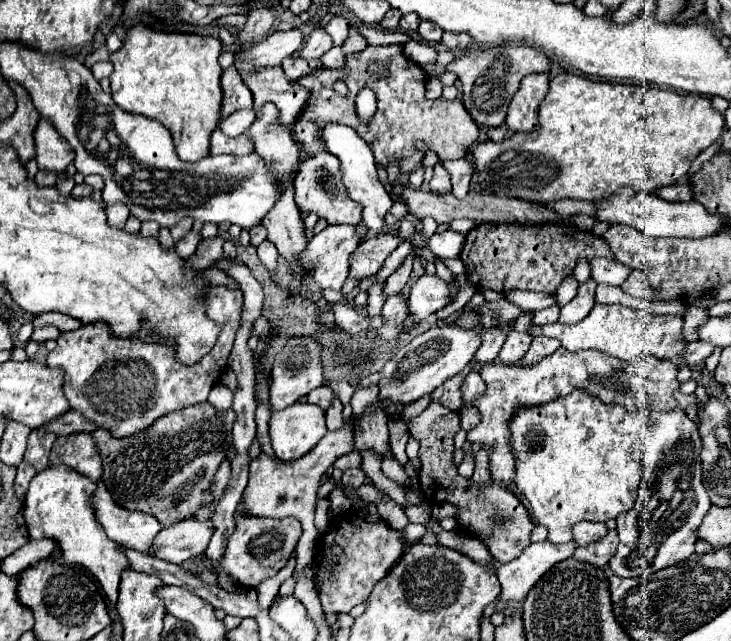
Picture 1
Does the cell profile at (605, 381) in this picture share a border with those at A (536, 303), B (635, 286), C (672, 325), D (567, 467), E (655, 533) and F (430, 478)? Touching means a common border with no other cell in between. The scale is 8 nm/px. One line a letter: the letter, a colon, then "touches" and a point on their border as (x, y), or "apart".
A: apart
B: apart
C: touches (619, 357)
D: touches (551, 402)
E: touches (666, 410)
F: touches (502, 485)

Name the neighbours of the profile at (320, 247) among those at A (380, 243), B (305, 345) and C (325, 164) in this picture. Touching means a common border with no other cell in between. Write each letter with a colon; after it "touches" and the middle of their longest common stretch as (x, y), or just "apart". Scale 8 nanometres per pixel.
A: touches (348, 259)
B: apart
C: touches (342, 224)

